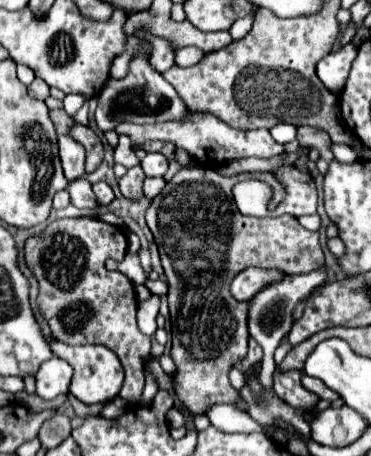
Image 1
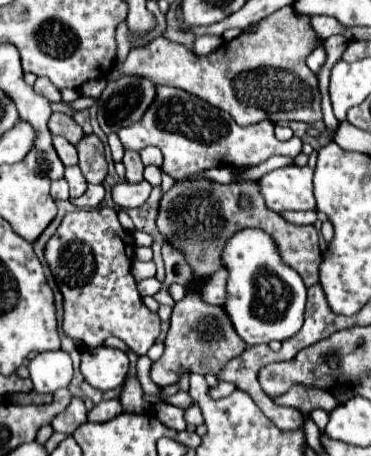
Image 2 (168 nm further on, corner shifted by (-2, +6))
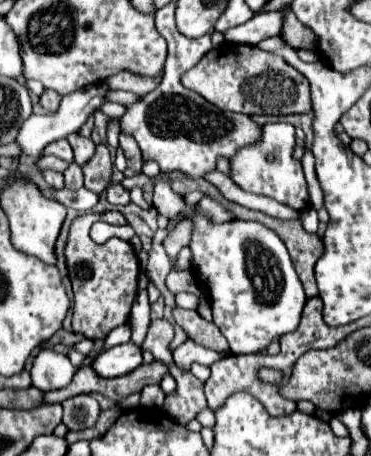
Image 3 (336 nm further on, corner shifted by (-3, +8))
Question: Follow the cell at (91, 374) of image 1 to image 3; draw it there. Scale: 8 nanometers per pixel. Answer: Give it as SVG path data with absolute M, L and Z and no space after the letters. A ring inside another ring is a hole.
M130 340L126 344L102 352L92 366L102 378L118 378L136 370L140 364L142 364L142 348Z

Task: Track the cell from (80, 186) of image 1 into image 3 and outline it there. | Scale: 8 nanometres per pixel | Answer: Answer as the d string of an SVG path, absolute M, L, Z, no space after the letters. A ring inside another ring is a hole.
M70 164L68 170L64 172L64 186L68 190L78 190L82 188L82 168L78 164Z

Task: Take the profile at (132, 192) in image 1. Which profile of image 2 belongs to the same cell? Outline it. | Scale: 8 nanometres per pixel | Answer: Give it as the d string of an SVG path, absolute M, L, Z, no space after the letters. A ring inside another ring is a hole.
M125 150L123 164L125 164L125 170L127 170L127 174L125 174L127 182L141 182L143 180L143 162L139 158L139 152Z

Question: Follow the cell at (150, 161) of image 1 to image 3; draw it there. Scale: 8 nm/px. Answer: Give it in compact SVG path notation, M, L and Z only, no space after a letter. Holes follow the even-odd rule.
M156 182L154 202L156 212L168 220L192 218L192 268L198 284L208 292L214 324L230 342L232 354L262 352L274 338L280 338L292 328L298 328L306 296L284 242L276 232L260 222L210 222L204 212L194 212L196 206L186 204L184 196L176 194L168 182Z

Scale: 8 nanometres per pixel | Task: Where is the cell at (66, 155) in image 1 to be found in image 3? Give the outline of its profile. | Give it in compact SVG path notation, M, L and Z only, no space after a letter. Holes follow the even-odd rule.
M56 140L56 142L48 144L48 148L44 148L42 156L48 156L48 154L54 154L54 156L66 160L66 162L72 162L72 160L74 160L74 158L72 158L72 148L70 148L68 140Z

